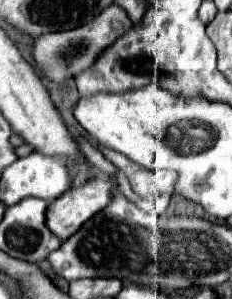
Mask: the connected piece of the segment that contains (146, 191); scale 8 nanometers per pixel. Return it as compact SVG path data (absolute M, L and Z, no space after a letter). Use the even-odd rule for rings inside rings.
M140 169L132 173L128 179L132 185L132 191L142 199L154 199L162 193L174 195L174 173Z

